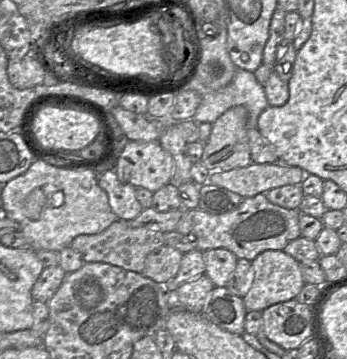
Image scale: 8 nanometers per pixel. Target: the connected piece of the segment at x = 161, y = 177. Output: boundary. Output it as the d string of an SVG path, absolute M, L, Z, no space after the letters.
M129 140L115 161L115 172L120 182L143 187L153 193L170 183L173 170L173 157L158 141Z

